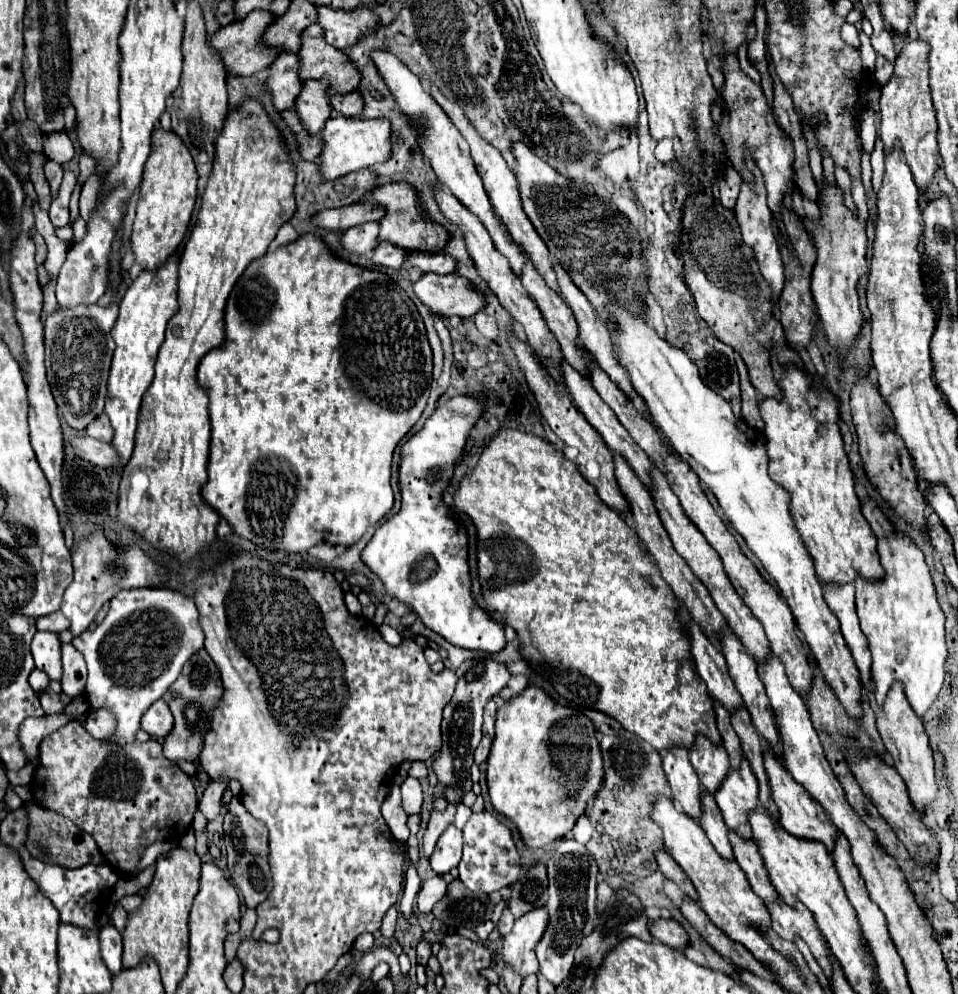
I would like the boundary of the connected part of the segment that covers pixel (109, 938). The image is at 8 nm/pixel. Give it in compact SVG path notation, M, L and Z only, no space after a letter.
M108 924L100 930L100 954L104 964L108 966L108 970L112 974L120 974L122 970L122 936L118 934L118 930Z

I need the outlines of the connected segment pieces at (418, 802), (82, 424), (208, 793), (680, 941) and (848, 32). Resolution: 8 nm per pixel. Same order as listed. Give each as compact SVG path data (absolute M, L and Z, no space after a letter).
M406 778L402 784L402 808L406 814L418 814L422 806L422 788L416 778Z
M92 304L76 306L72 310L58 310L46 320L44 344L48 384L64 420L76 430L84 430L88 422L92 422L104 410L106 380L114 354L114 340L110 330L116 318L118 304L110 304L106 308Z
M210 780L208 788L204 790L202 800L198 802L198 810L206 816L208 822L216 820L220 816L220 808L222 808L222 794L228 788L228 782L218 782L218 780Z
M664 918L654 920L650 924L650 934L652 934L652 938L656 938L662 944L666 944L670 948L676 948L676 950L682 950L688 944L688 936L686 936L684 928L672 918L670 920L664 920Z
M844 23L841 27L841 38L850 46L859 48L860 40L858 37L858 33L856 32L856 27L853 24Z

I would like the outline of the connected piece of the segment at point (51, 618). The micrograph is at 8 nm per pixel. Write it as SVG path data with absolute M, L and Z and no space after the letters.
M54 612L48 616L36 618L36 628L48 630L48 632L62 632L62 630L68 630L68 620L60 612Z

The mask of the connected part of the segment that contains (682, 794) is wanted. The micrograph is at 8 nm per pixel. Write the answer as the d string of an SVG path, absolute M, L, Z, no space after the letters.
M672 746L662 754L662 766L668 776L668 784L672 788L672 798L680 808L696 818L700 814L700 780L696 778L696 772L692 770L692 764L688 760L688 748L684 746Z

